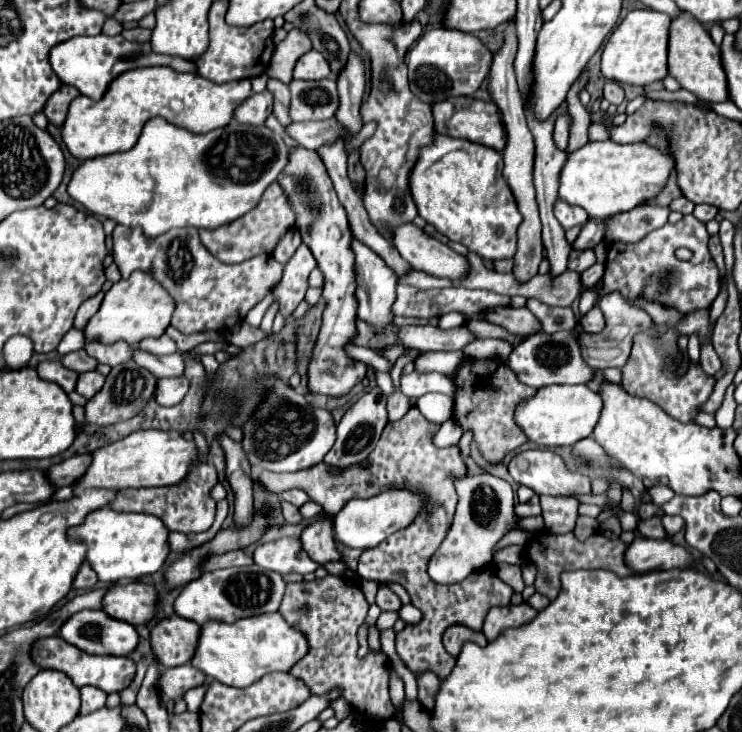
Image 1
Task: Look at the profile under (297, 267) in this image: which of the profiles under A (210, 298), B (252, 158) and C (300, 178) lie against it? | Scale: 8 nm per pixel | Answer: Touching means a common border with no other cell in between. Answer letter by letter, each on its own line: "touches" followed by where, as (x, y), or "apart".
A: touches (281, 275)
B: apart
C: touches (311, 252)

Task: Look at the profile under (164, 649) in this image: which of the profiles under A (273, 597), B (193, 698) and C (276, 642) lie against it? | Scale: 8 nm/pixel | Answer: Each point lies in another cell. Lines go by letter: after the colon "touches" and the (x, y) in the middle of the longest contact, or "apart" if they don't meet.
A: touches (188, 619)
B: apart
C: touches (197, 644)

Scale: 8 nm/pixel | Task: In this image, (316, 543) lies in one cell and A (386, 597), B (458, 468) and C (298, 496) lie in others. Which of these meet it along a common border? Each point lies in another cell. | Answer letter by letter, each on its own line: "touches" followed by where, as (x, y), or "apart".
A: apart
B: touches (327, 512)
C: apart

